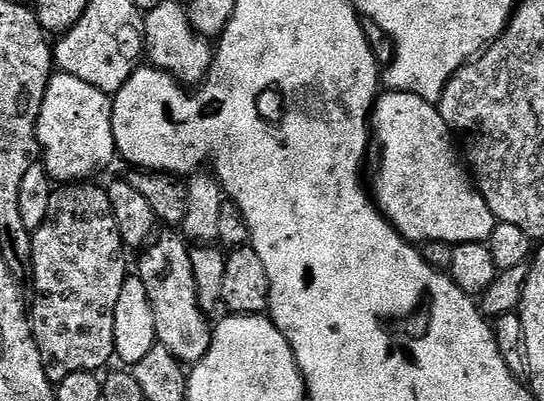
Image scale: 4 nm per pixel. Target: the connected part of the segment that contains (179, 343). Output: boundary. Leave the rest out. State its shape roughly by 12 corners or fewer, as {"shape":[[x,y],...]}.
{"shape":[[179,235],[139,253],[156,342],[176,361],[206,355],[192,250]]}

